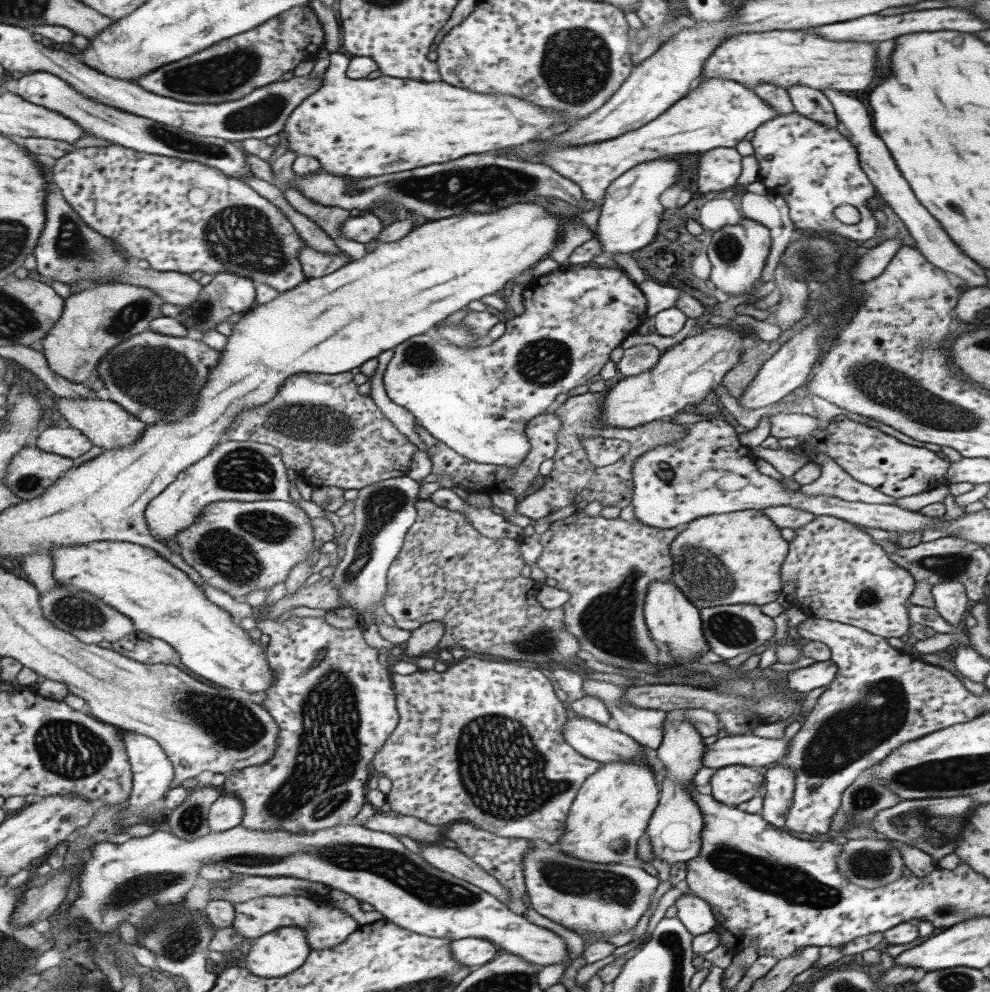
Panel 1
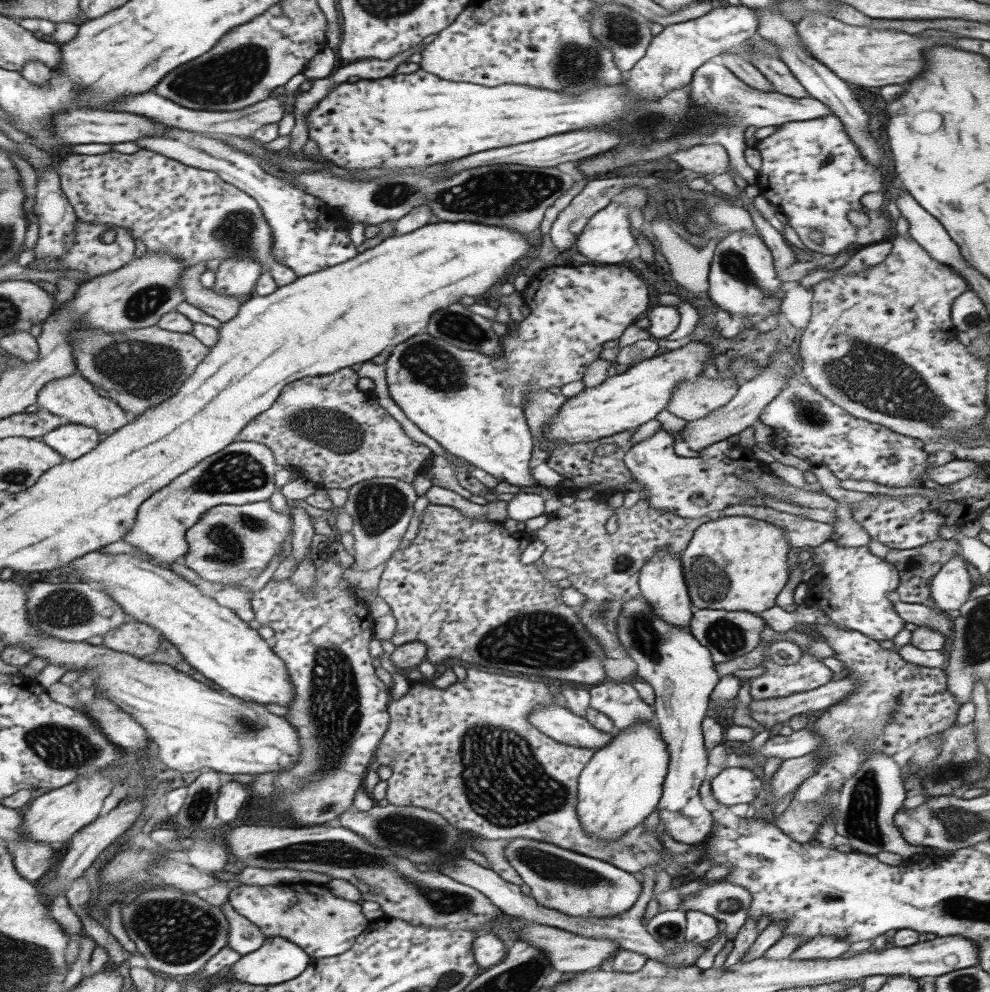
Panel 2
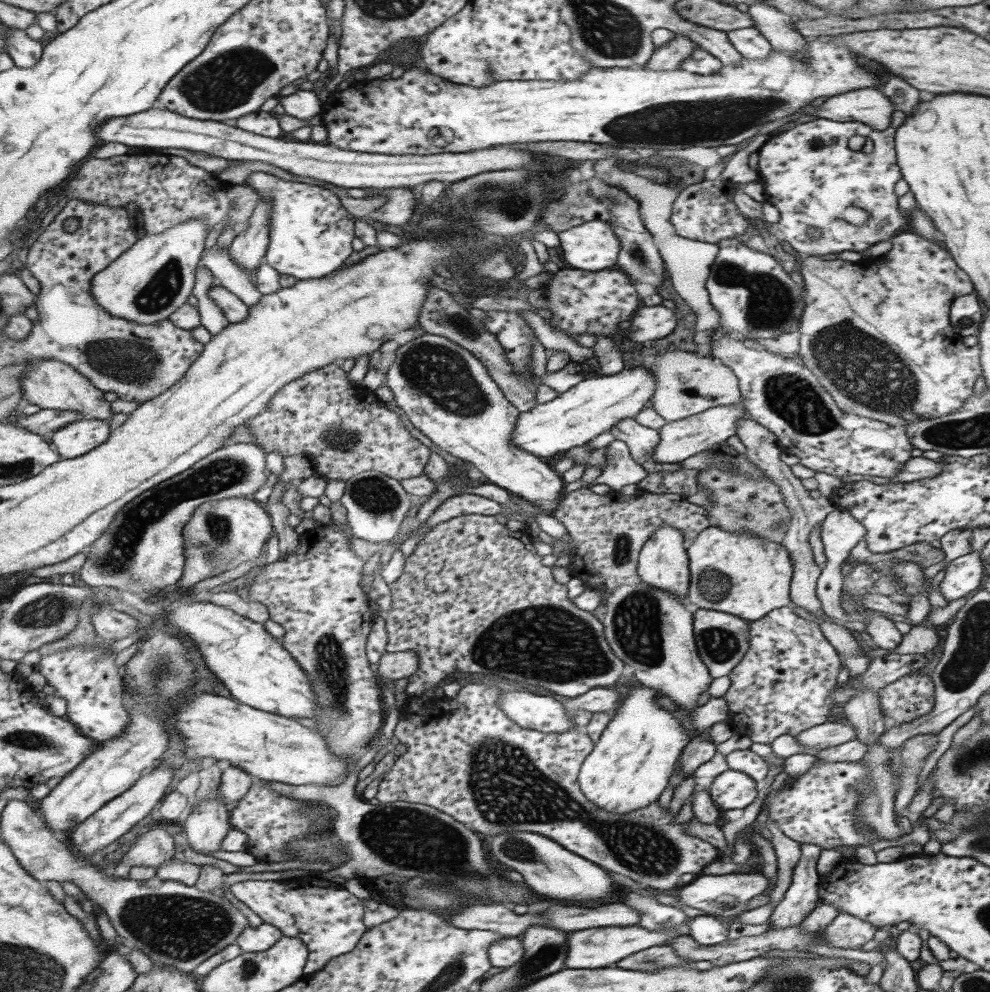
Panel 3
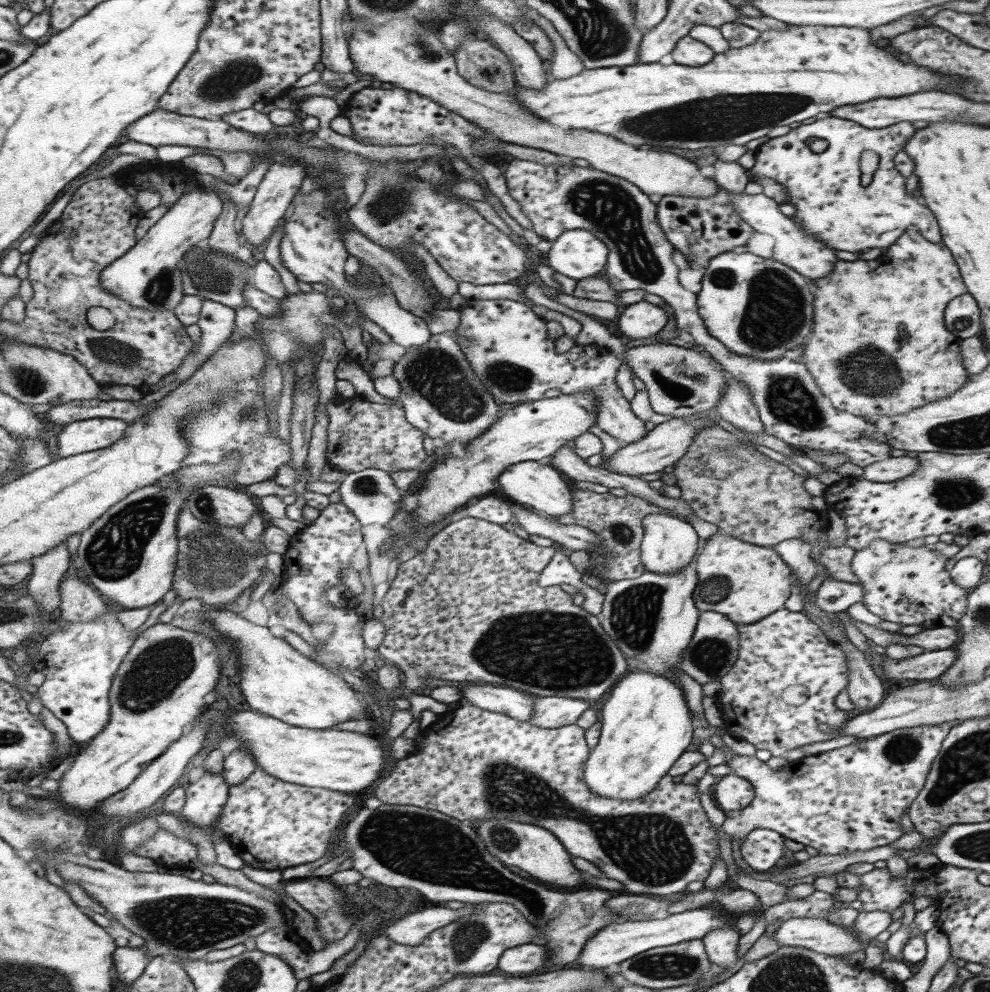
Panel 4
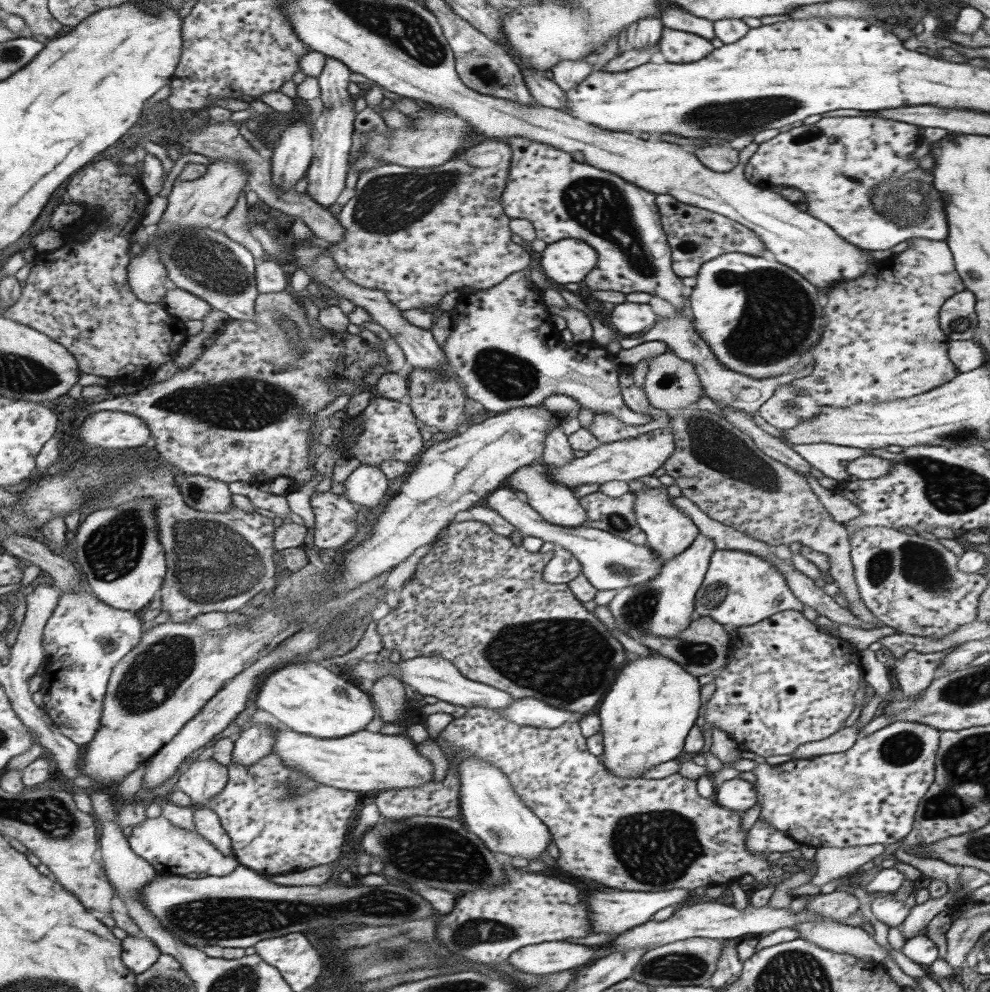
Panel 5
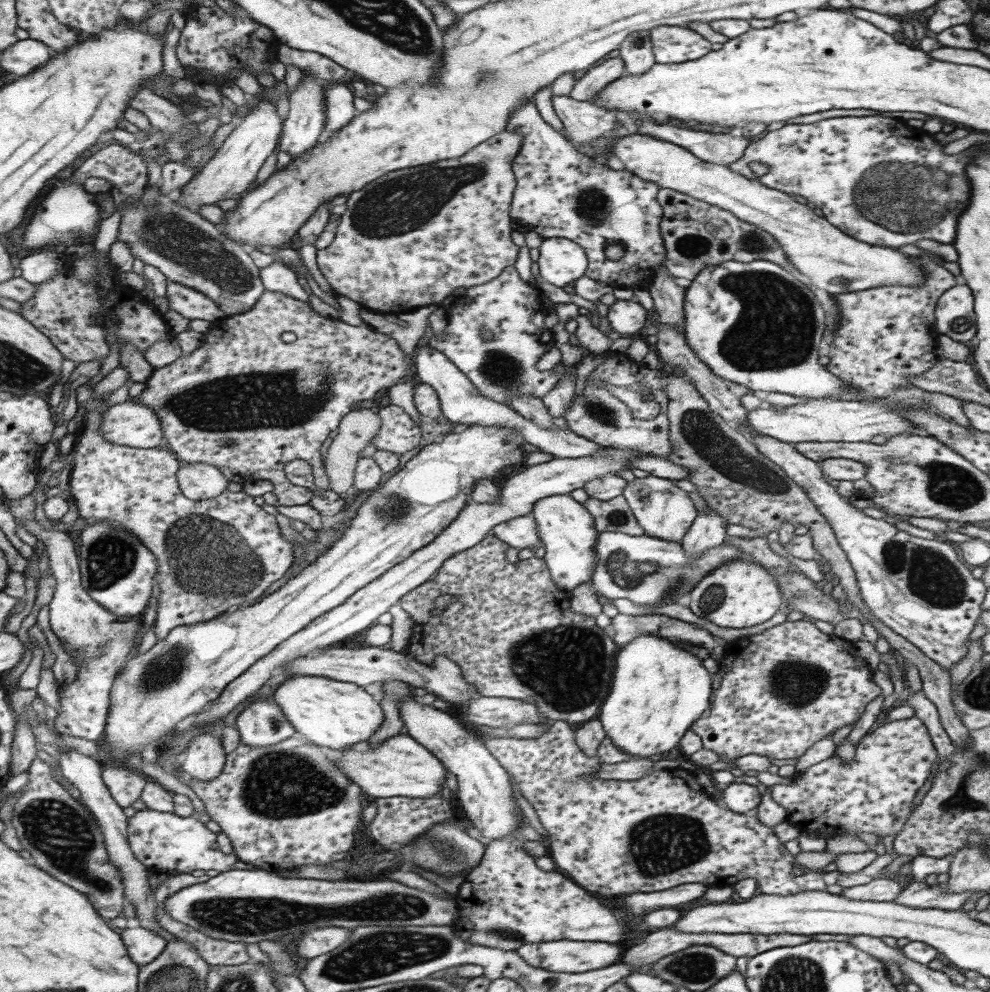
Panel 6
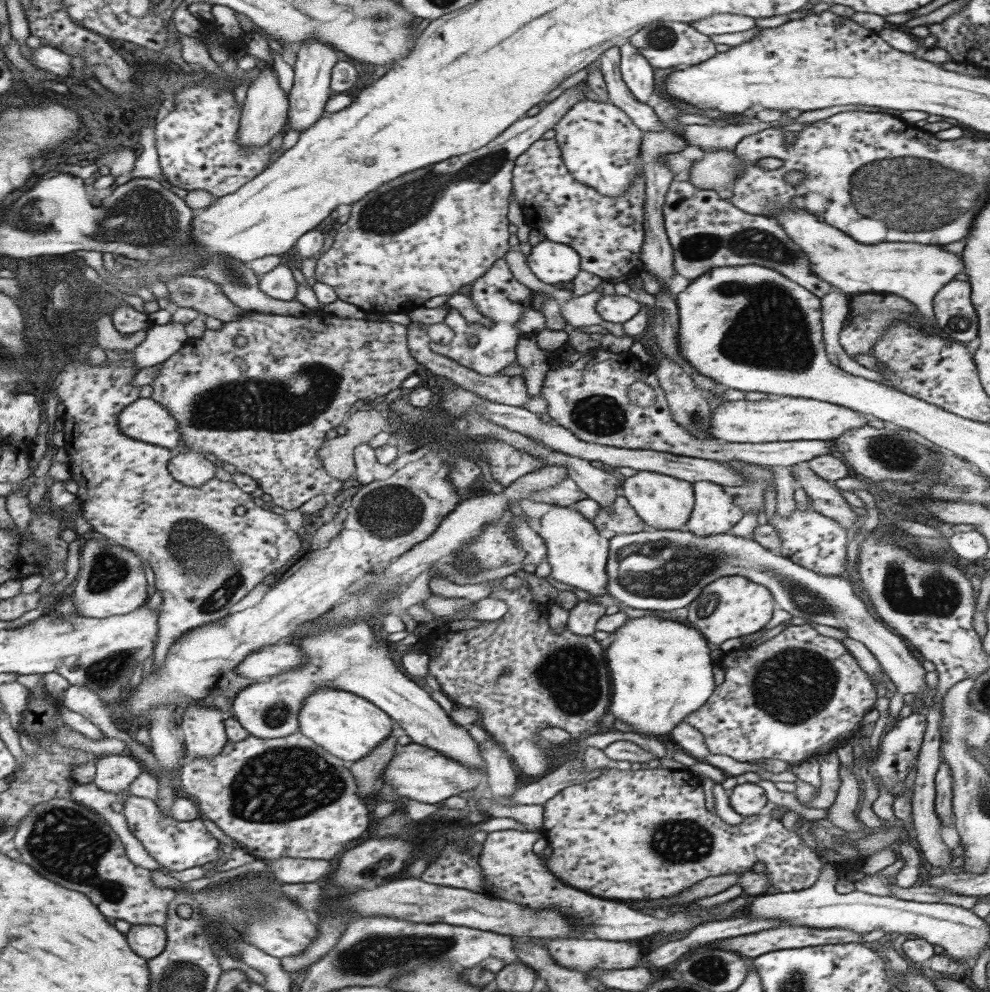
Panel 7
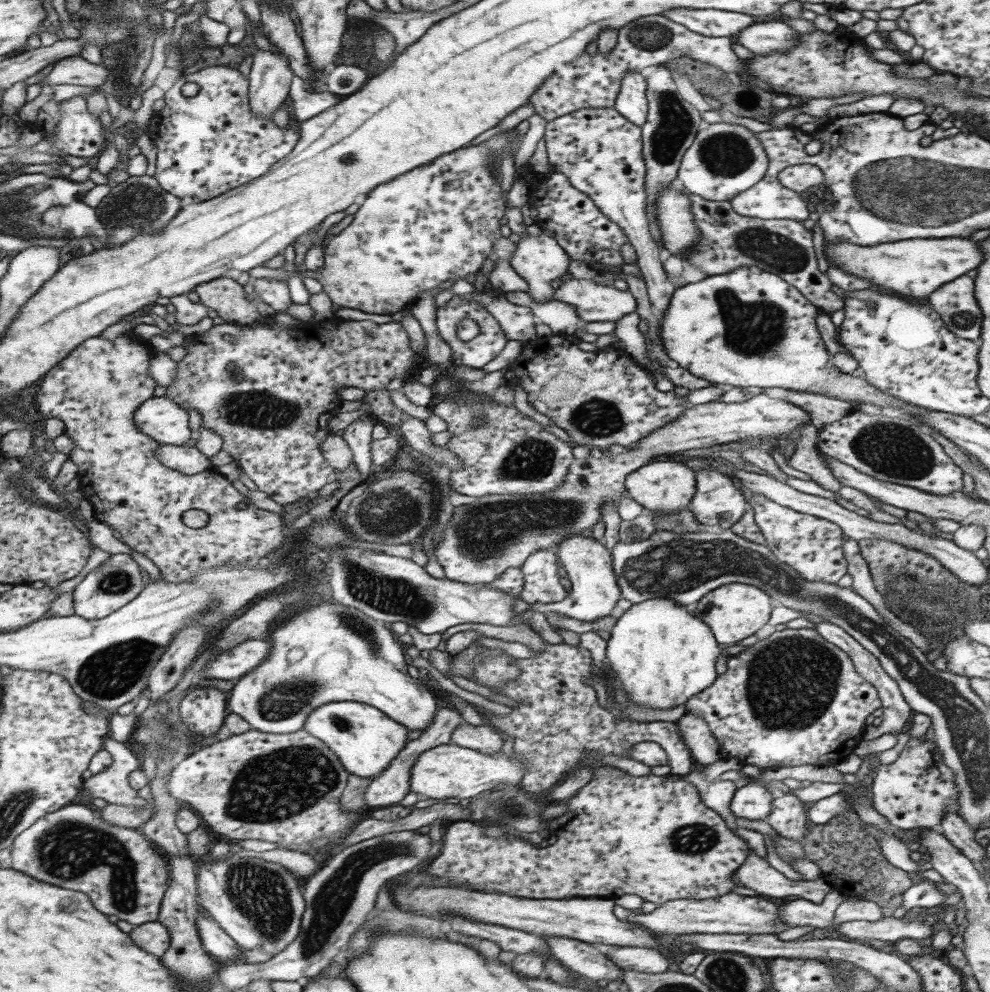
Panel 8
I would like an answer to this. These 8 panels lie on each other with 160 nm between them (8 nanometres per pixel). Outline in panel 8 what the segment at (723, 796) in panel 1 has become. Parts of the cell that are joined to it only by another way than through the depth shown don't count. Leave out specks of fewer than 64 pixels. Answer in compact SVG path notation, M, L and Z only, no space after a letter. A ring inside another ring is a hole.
M744 783L733 793L729 808L736 817L759 820L770 814L772 800L763 785Z

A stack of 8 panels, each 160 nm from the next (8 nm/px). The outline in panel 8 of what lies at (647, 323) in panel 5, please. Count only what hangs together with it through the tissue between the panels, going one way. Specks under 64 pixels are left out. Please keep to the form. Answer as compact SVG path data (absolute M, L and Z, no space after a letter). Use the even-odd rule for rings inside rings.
M572 277L554 288L552 298L573 306L577 316L586 322L619 320L636 310L633 295L614 286L600 285L590 280Z

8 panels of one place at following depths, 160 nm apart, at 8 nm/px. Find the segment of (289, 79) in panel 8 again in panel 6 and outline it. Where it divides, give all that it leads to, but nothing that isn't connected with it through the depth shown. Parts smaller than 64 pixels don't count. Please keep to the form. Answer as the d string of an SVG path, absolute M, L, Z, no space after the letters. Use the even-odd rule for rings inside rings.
M259 99L258 104L243 117L240 126L230 133L203 171L193 176L181 188L181 193L175 195L178 203L197 212L203 204L216 205L221 200L231 200L231 198L239 201L243 198L243 194L253 188L257 174L267 162L267 158L277 152L283 131L284 121L281 121L276 104Z

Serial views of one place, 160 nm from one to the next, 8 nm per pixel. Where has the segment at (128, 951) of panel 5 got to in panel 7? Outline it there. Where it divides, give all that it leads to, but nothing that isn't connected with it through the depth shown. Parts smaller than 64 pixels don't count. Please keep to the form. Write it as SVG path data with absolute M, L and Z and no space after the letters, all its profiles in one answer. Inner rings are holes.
M132 925L126 936L133 950L147 961L160 956L168 943L166 930L157 925Z

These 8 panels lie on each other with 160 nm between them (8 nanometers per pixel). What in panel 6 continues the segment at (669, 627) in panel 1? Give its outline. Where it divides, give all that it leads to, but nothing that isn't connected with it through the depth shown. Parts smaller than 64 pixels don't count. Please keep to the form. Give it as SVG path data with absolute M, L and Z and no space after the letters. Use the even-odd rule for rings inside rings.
M660 477L634 478L631 482L626 482L621 495L624 496L632 516L637 525L643 529L645 536L655 536L661 540L681 543L681 538L686 534L696 516L696 510L688 493L673 485L673 481Z

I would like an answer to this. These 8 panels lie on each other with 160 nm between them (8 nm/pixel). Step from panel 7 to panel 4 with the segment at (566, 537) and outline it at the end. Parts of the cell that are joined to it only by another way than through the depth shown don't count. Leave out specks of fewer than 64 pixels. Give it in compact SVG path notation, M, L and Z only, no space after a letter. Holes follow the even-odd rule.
M545 461L515 463L513 466L505 468L505 471L497 476L497 481L501 485L497 492L499 495L515 502L519 506L535 510L539 514L556 519L559 516L565 516L573 508L569 486L559 476L559 472L551 468ZM561 548L557 549L550 561L543 567L538 577L538 585L541 587L559 586L569 584L571 587L580 590L584 587L581 582L582 574L569 563L568 553Z

